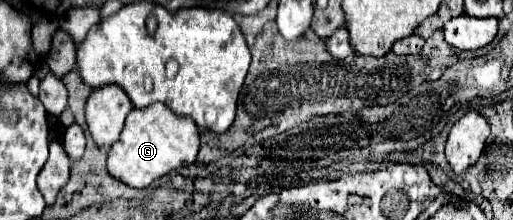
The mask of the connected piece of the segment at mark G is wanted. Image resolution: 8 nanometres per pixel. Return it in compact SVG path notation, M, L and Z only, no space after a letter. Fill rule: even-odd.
M152 104L146 108L132 108L126 116L120 140L108 150L106 168L108 174L132 188L148 188L154 180L184 168L196 160L200 146L198 126L190 118L180 118L162 104Z

